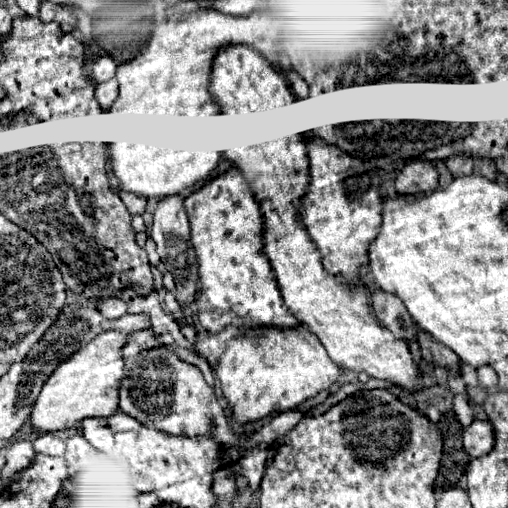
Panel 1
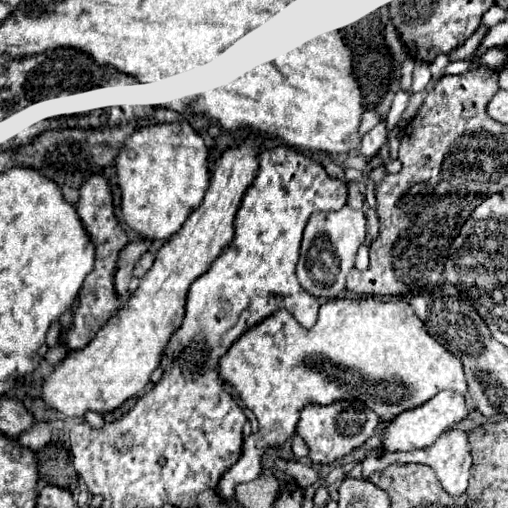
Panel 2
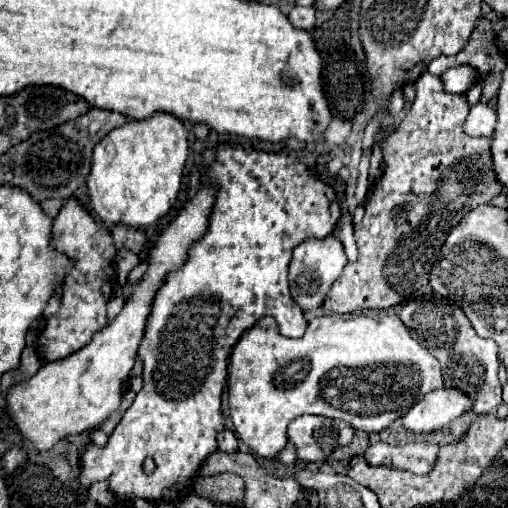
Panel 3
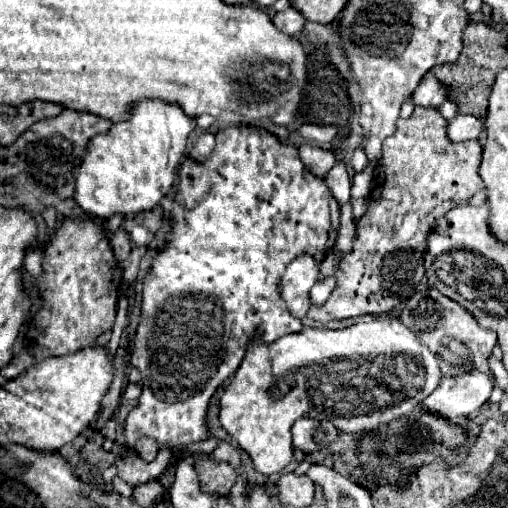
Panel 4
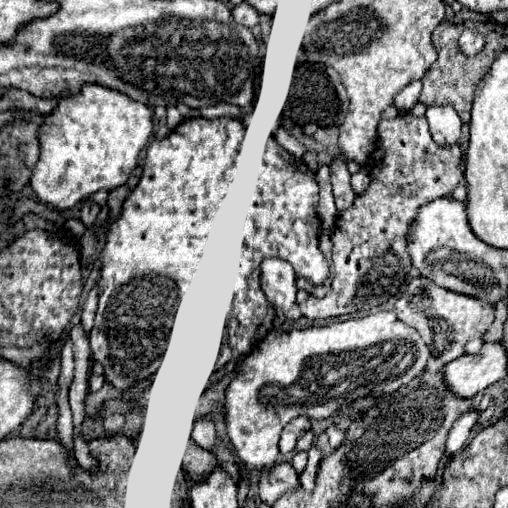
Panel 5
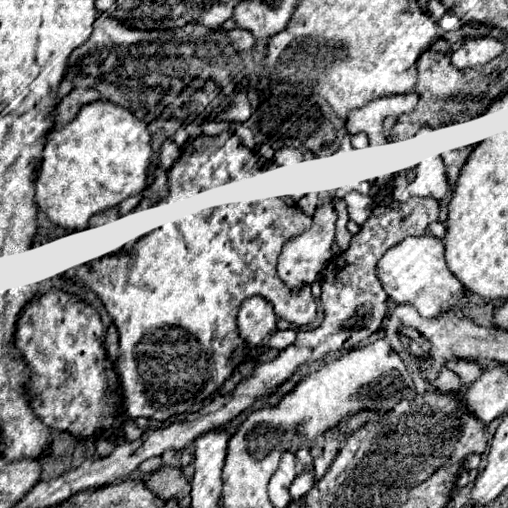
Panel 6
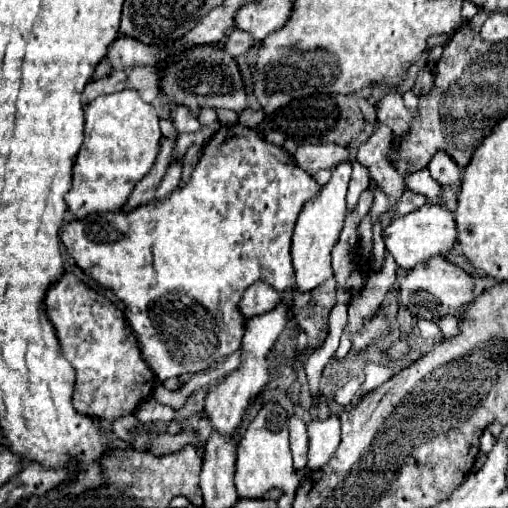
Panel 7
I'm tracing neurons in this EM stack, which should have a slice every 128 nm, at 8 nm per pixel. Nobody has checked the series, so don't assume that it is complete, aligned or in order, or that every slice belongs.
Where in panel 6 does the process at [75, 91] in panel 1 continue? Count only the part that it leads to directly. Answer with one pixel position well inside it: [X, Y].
[354, 301]

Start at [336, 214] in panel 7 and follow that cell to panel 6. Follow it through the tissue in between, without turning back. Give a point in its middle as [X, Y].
[304, 260]

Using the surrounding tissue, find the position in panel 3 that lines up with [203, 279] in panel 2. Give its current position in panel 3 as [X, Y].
[188, 280]

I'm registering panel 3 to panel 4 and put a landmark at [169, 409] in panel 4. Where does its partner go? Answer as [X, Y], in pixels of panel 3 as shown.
[169, 409]

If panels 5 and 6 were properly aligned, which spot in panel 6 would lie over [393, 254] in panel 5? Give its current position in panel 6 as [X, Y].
[383, 288]

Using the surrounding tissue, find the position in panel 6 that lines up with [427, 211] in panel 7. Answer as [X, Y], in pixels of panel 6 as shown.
[412, 242]

